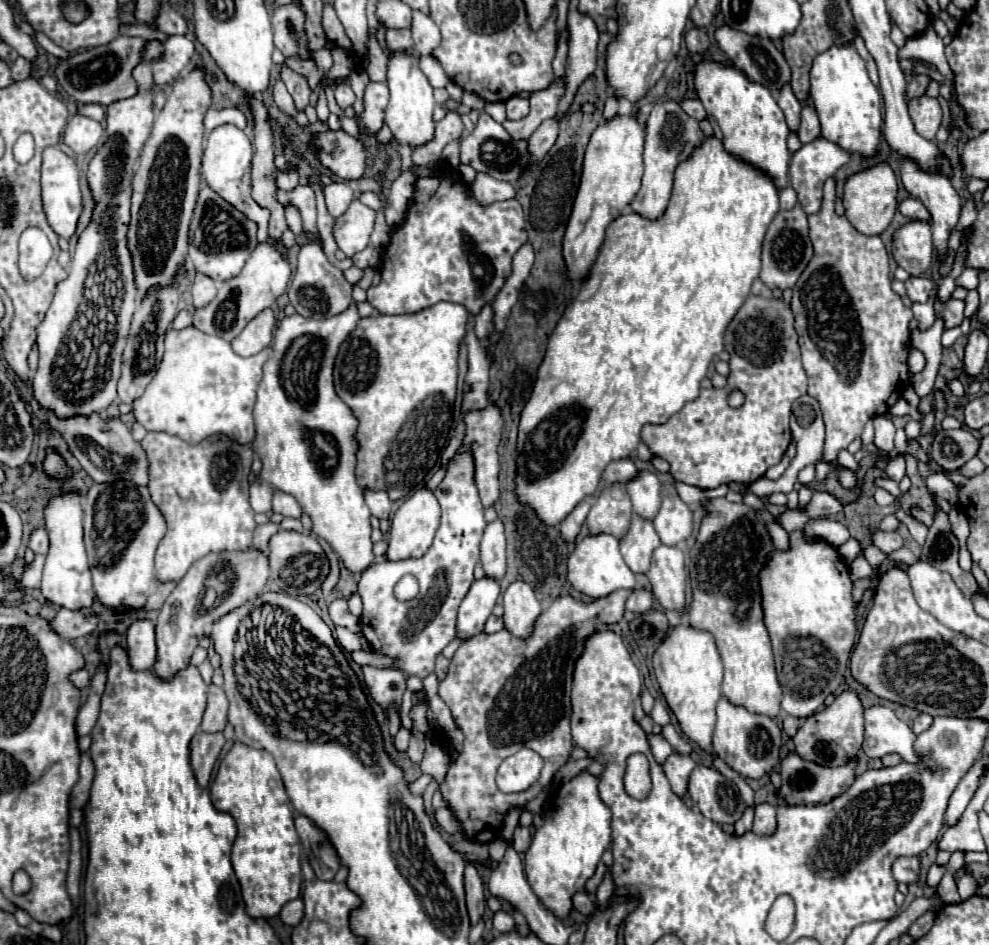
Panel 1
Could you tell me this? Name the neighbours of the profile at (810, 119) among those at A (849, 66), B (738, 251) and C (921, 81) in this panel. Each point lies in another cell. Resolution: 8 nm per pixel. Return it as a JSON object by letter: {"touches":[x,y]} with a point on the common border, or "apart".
{"A":{"touches":[817,116]},"B":"apart","C":"apart"}

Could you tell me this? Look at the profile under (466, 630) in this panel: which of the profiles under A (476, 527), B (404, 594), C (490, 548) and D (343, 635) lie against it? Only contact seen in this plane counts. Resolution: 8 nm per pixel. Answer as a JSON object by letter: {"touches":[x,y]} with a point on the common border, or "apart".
{"A":{"touches":[458,610]},"B":"apart","C":{"touches":[492,578]},"D":"apart"}

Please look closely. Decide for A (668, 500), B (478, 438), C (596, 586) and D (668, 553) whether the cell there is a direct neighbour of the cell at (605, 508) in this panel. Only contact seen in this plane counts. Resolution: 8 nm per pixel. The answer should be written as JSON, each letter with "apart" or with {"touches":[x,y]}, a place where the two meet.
{"A":"apart","B":"apart","C":{"touches":[605,533]},"D":"apart"}

